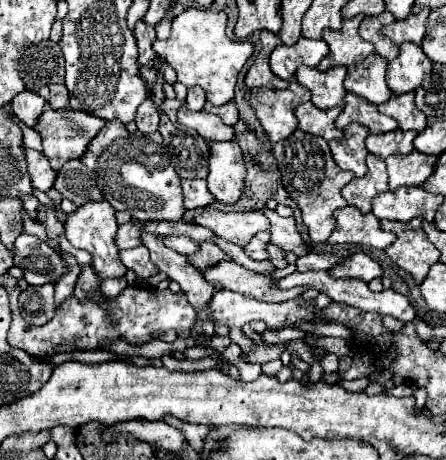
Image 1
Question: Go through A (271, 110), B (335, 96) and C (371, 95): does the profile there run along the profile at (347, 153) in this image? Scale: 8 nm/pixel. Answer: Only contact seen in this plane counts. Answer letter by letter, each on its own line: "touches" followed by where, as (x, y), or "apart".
A: apart
B: apart
C: apart

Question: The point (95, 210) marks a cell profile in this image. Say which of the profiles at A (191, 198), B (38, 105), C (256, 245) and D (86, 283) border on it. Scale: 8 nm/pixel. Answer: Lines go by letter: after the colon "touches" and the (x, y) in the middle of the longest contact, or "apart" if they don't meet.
A: apart
B: apart
C: apart
D: touches (95, 272)

